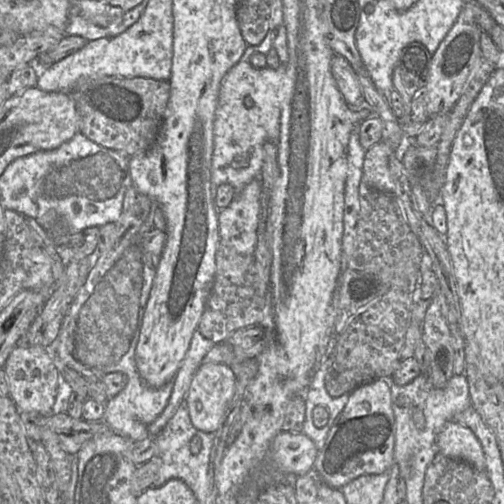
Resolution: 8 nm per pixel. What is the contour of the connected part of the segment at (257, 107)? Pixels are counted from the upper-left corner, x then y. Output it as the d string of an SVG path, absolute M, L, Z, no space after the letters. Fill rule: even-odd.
M277 28L269 29L264 40L259 45L247 45L239 62L227 72L222 80L213 127L214 149L211 164L211 184L215 206L216 188L219 185L224 183L230 184L238 193L252 180L260 178L264 157L264 144L267 141L277 143L279 139L286 67L280 62L280 66L277 69L269 67L257 69L250 62L253 54L261 53L266 55L268 53L276 37L276 31Z

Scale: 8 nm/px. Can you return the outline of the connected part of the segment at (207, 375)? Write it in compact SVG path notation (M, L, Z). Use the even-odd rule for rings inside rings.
M223 363L200 364L186 396L189 416L195 428L215 433L235 391L236 377Z

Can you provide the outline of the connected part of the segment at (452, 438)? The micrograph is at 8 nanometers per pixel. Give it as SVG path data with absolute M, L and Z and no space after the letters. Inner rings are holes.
M448 422L436 437L438 453L463 460L478 470L485 471L485 456L481 443L466 426Z

